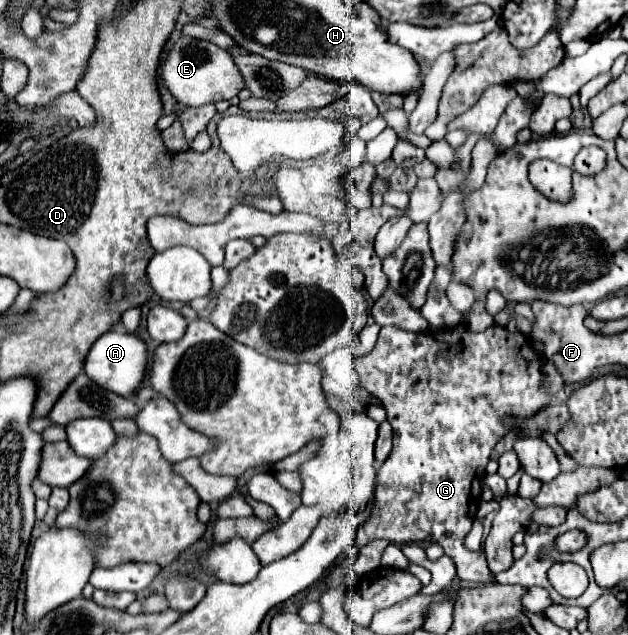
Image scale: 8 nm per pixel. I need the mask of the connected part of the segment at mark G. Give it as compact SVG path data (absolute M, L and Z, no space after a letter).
M459 324L425 334L385 326L373 350L355 358L353 364L359 374L359 384L379 400L387 412L387 422L393 426L393 450L377 468L375 504L371 516L359 526L355 538L357 548L377 538L385 538L391 544L435 542L453 558L459 578L487 582L491 570L487 568L485 556L481 552L469 552L463 546L463 538L471 530L481 502L485 464L493 447L512 431L516 418L535 414L553 400L551 392L541 390L547 378L543 356L535 350L531 338L521 332L511 334L505 326L497 324L483 332L473 332L465 324Z

